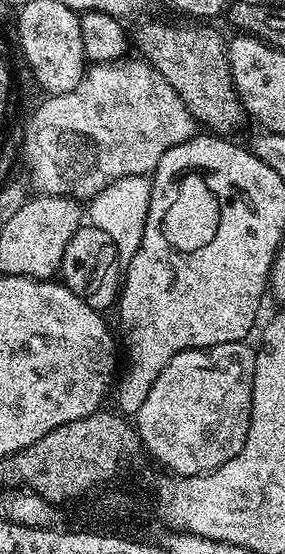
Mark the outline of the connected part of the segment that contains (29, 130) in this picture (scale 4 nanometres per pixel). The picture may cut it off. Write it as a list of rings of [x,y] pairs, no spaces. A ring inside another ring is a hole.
[[[125,58],[115,64],[92,64],[69,92],[49,95],[32,112],[24,128],[24,156],[28,159],[31,187],[46,196],[68,196],[77,202],[91,201],[110,182],[123,176],[148,176],[156,171],[166,150],[191,140],[198,124],[182,102],[178,90],[143,59]]]

